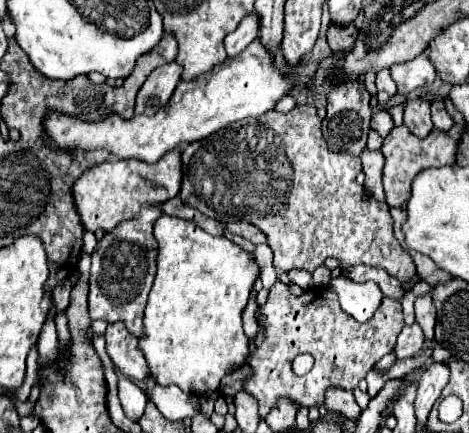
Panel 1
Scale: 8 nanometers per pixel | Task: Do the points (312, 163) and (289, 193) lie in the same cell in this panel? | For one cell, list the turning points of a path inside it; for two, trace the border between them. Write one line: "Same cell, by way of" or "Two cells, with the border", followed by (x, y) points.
Same cell, by way of (298, 175)

